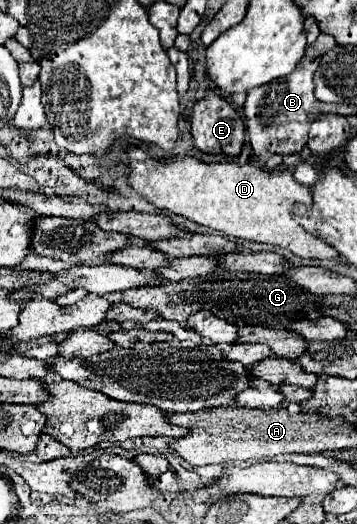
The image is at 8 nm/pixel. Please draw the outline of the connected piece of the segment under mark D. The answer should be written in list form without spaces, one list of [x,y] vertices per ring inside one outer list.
[[[195,157],[175,161],[129,161],[129,185],[157,209],[171,215],[183,215],[199,225],[221,231],[227,237],[271,243],[293,251],[299,257],[333,259],[337,251],[301,227],[311,209],[309,187],[297,183],[291,171],[263,169],[253,161],[203,163]]]

